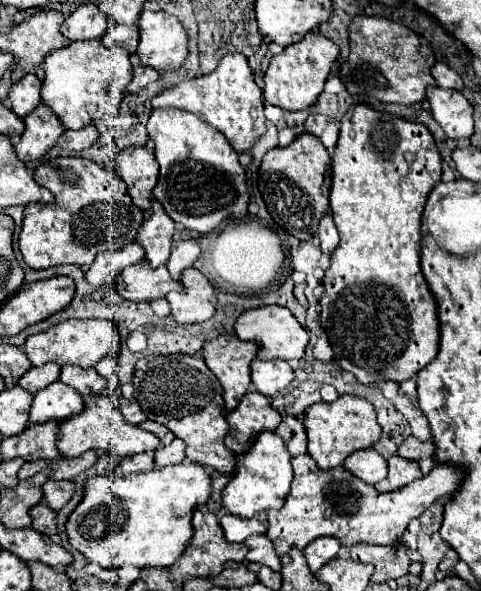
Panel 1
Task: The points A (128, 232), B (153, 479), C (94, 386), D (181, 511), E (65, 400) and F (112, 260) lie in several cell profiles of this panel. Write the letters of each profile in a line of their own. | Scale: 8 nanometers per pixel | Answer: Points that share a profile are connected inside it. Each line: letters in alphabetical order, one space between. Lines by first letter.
A
B D
C
E
F

